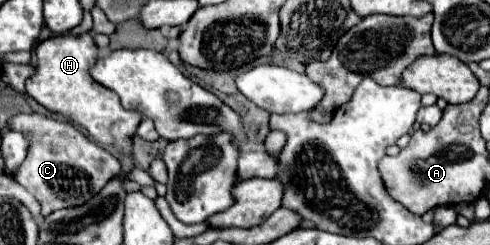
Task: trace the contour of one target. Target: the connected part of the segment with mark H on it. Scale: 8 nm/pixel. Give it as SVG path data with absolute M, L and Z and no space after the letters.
M90 33L82 35L54 35L36 45L36 73L30 77L32 83L26 83L26 93L44 105L48 111L64 115L74 125L80 125L82 131L92 137L96 143L108 147L116 147L122 151L122 171L132 169L132 147L130 139L136 133L136 127L142 121L138 111L124 109L118 101L116 93L110 93L104 85L90 77L90 65L98 61L98 45L94 43Z

